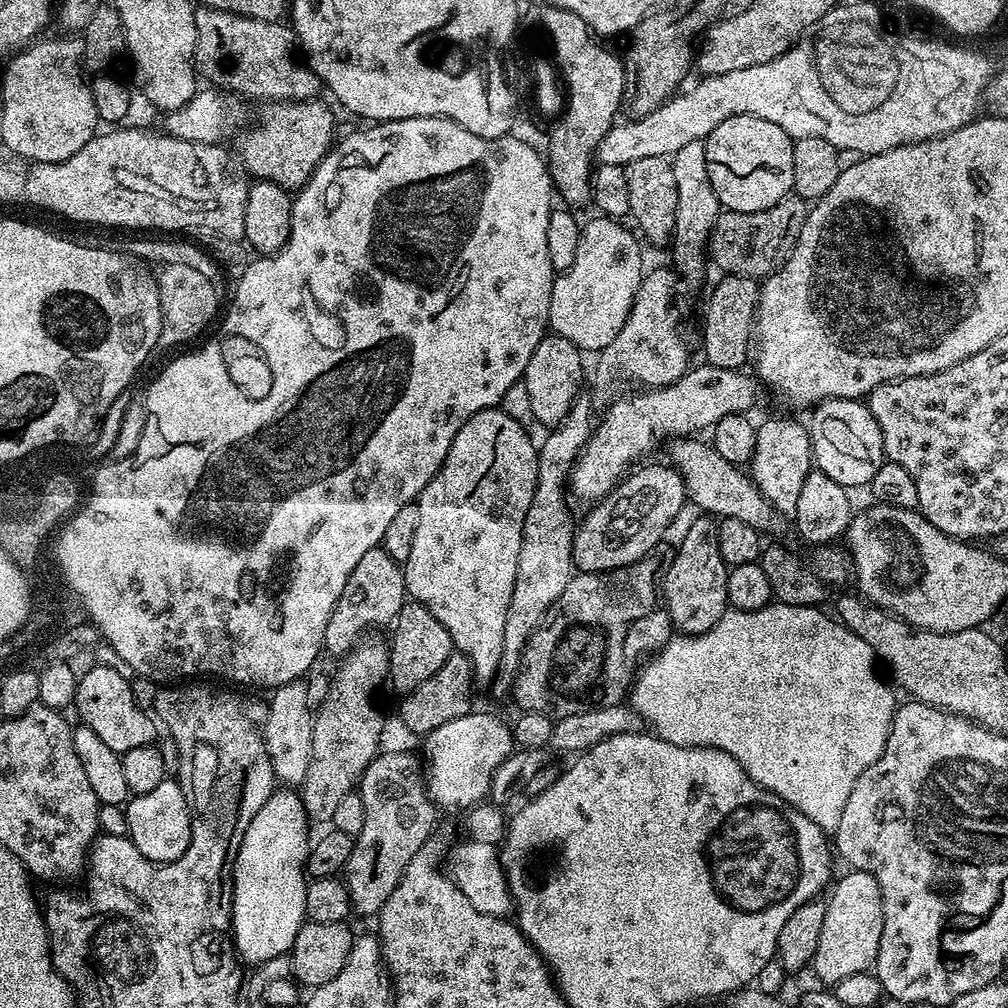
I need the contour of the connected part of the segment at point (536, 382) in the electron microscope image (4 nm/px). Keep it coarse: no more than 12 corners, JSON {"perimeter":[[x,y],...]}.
{"perimeter":[[545,334],[522,382],[532,419],[555,426],[582,392],[580,349]]}

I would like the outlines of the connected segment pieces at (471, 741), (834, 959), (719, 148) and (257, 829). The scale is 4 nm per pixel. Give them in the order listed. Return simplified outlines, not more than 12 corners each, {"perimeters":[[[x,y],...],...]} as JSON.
{"perimeters":[[[469,710],[427,733],[429,797],[467,810],[514,751],[511,727]],[[848,870],[827,893],[810,965],[824,986],[869,971],[882,896]],[[735,116],[704,144],[721,209],[766,210],[794,182],[793,137]],[[273,791],[230,885],[243,963],[287,957],[306,923],[310,821]]]}

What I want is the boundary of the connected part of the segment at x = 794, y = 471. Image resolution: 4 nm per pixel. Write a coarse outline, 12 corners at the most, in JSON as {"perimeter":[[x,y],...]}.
{"perimeter":[[796,420],[756,424],[753,483],[785,518],[813,471]]}

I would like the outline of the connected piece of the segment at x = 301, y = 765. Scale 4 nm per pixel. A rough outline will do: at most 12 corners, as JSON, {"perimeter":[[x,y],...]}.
{"perimeter":[[303,679],[267,697],[266,754],[277,781],[304,783],[314,704]]}

